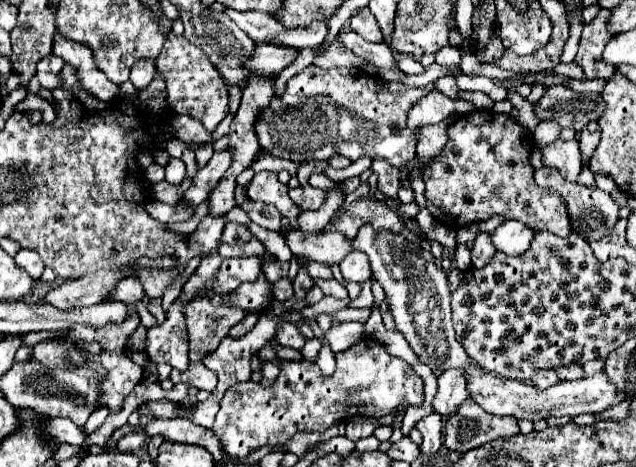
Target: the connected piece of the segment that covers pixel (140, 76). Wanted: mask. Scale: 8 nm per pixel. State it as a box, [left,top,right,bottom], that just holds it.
[131,59,155,89]

